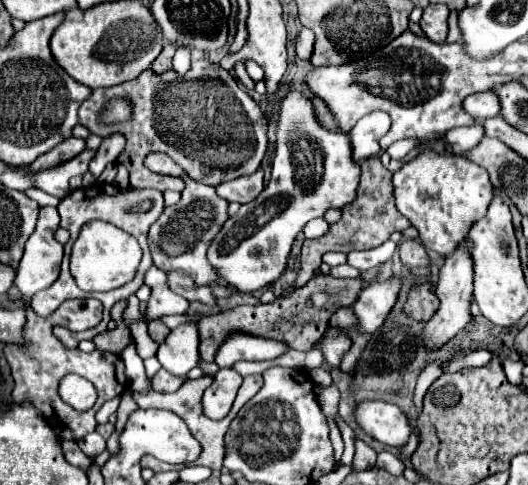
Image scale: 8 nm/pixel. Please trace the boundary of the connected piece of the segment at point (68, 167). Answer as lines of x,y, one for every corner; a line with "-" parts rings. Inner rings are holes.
85,149
77,157
63,161
55,167
49,167
49,169
43,169
43,171
37,171
37,173
29,173
33,187
37,187
37,189
41,189
41,191
45,191
45,193
49,193
57,199
63,199
71,191
69,179
75,177
75,175
85,175
87,163
93,159
93,155
95,155
95,151

